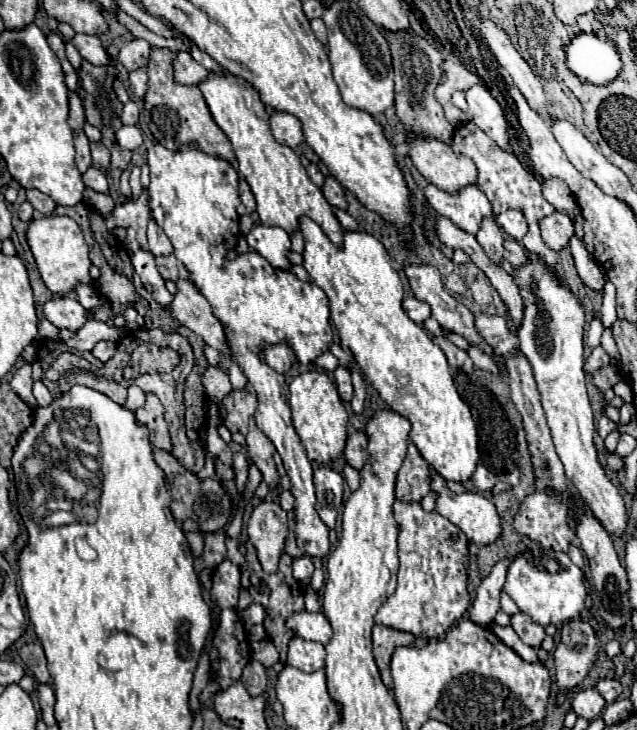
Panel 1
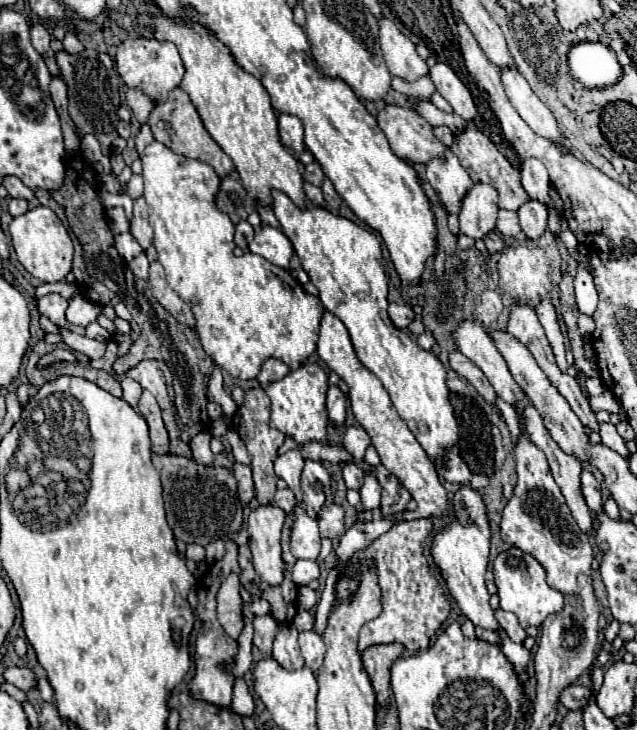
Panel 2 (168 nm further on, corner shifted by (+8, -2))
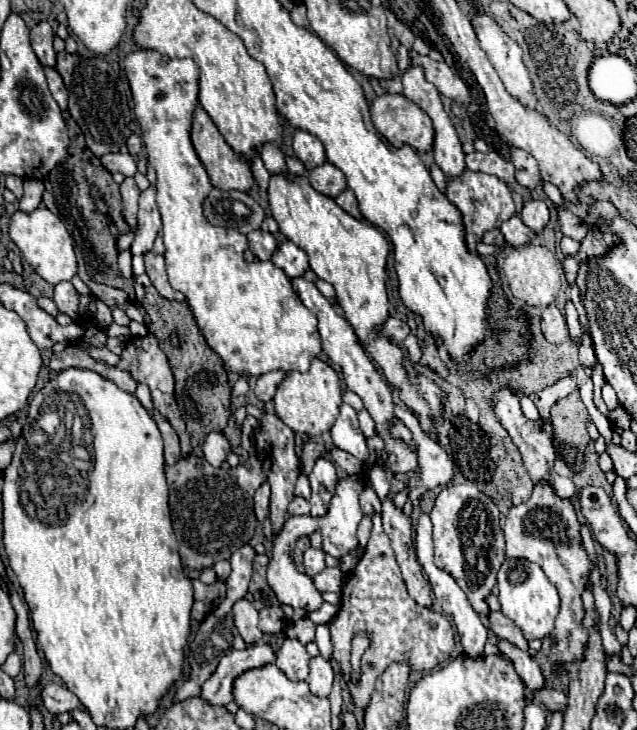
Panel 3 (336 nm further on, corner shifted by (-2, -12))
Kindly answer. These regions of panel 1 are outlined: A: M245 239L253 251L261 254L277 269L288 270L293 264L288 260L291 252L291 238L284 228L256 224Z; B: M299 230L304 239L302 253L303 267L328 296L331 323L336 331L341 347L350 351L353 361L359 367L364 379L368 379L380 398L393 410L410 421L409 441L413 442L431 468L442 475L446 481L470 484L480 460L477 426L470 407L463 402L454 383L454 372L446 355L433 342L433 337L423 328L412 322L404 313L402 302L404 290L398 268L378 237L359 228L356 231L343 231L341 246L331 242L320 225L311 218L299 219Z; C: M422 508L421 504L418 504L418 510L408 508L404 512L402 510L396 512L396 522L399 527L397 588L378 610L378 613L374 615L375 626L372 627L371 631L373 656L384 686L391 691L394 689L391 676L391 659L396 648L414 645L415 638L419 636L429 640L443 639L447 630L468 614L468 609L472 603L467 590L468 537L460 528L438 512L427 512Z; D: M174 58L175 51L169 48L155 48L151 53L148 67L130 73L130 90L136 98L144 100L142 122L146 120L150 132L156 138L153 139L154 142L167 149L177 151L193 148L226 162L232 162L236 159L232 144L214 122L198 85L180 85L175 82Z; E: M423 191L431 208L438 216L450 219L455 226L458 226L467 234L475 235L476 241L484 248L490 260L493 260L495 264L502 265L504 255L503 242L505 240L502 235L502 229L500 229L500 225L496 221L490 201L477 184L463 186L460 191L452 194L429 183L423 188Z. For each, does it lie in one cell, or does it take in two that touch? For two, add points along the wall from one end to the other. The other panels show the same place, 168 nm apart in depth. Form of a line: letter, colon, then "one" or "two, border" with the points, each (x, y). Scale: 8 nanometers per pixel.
A: one
B: one
C: two, border (375, 624), (380, 623), (387, 627), (408, 631), (415, 637)
D: two, border (147, 67), (147, 90), (143, 99)
E: two, border (494, 214), (486, 216), (479, 223), (479, 228), (475, 234)

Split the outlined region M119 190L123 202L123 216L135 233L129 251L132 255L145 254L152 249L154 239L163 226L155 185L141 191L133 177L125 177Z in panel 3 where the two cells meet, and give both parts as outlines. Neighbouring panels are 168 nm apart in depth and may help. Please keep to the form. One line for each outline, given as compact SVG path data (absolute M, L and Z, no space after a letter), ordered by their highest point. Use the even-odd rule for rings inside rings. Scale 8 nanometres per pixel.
M125 177L119 186L119 190L123 202L123 216L125 216L128 226L134 230L137 225L137 204L141 190L133 177Z
M155 185L140 191L138 199L137 225L135 237L129 248L132 255L142 255L153 247L154 239L163 226L161 214L157 205Z

